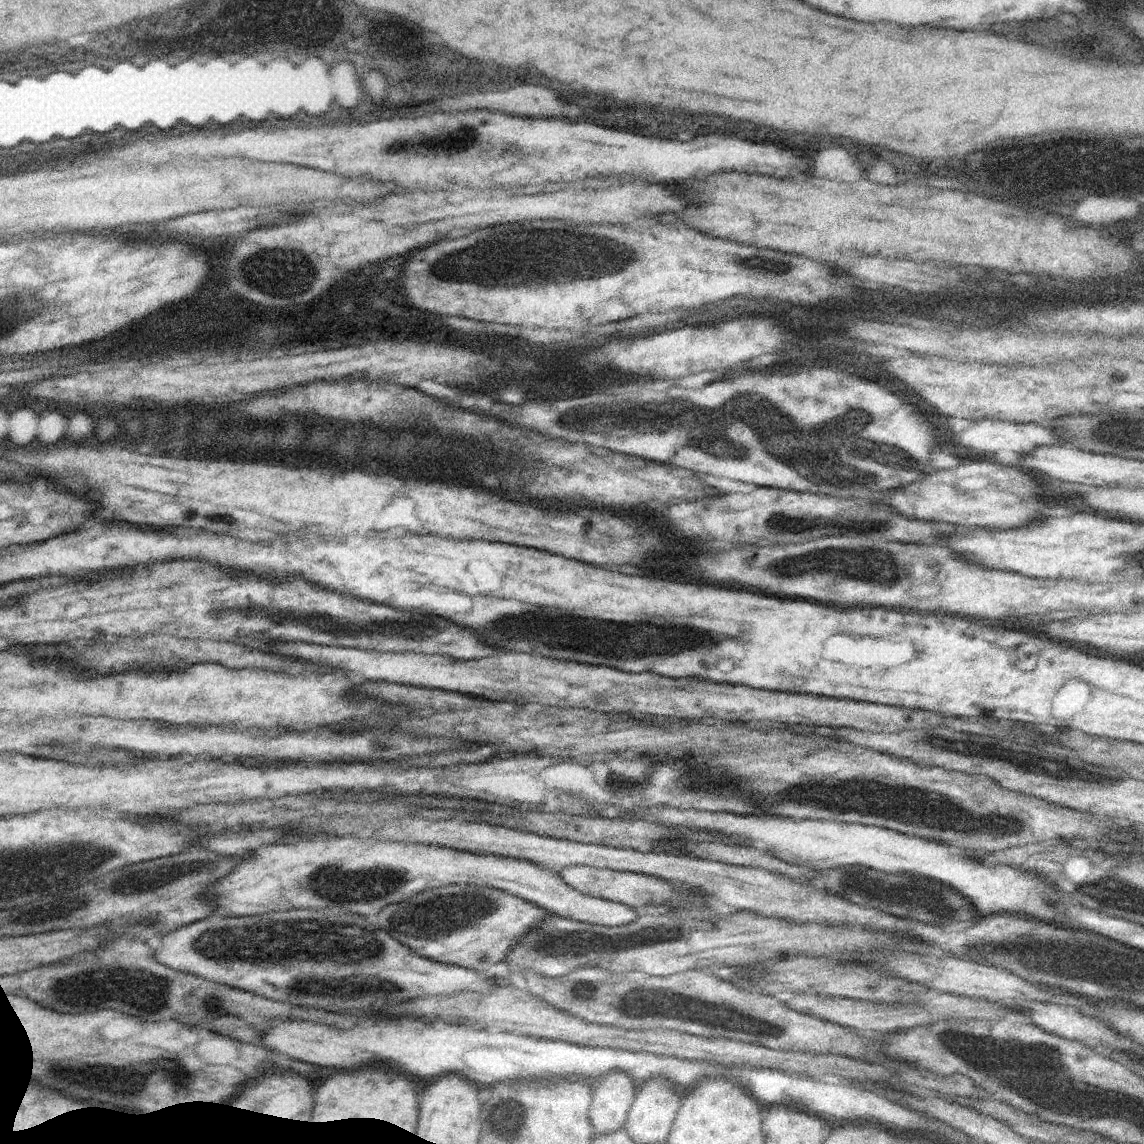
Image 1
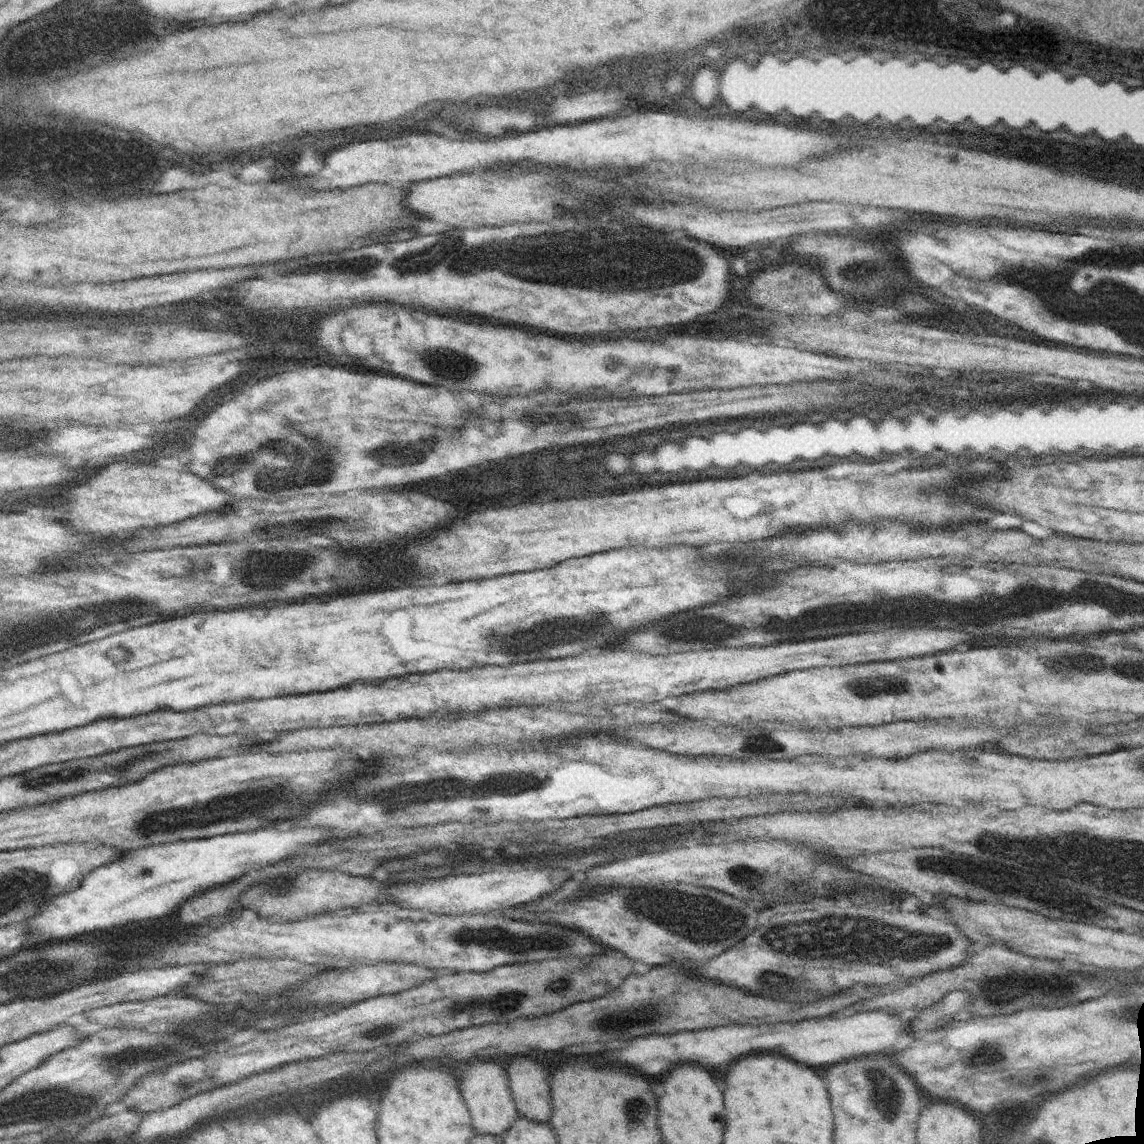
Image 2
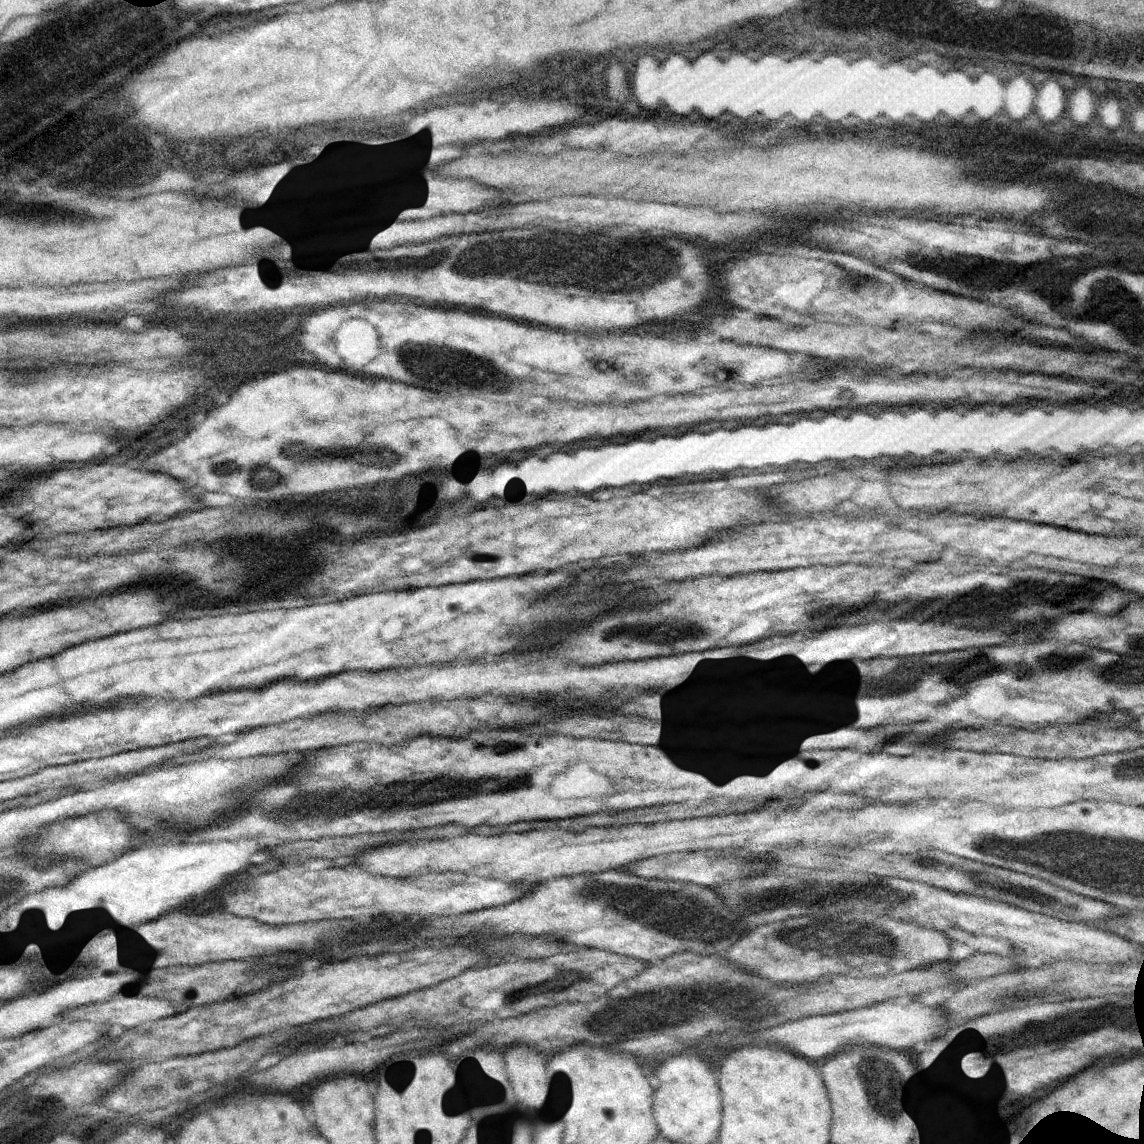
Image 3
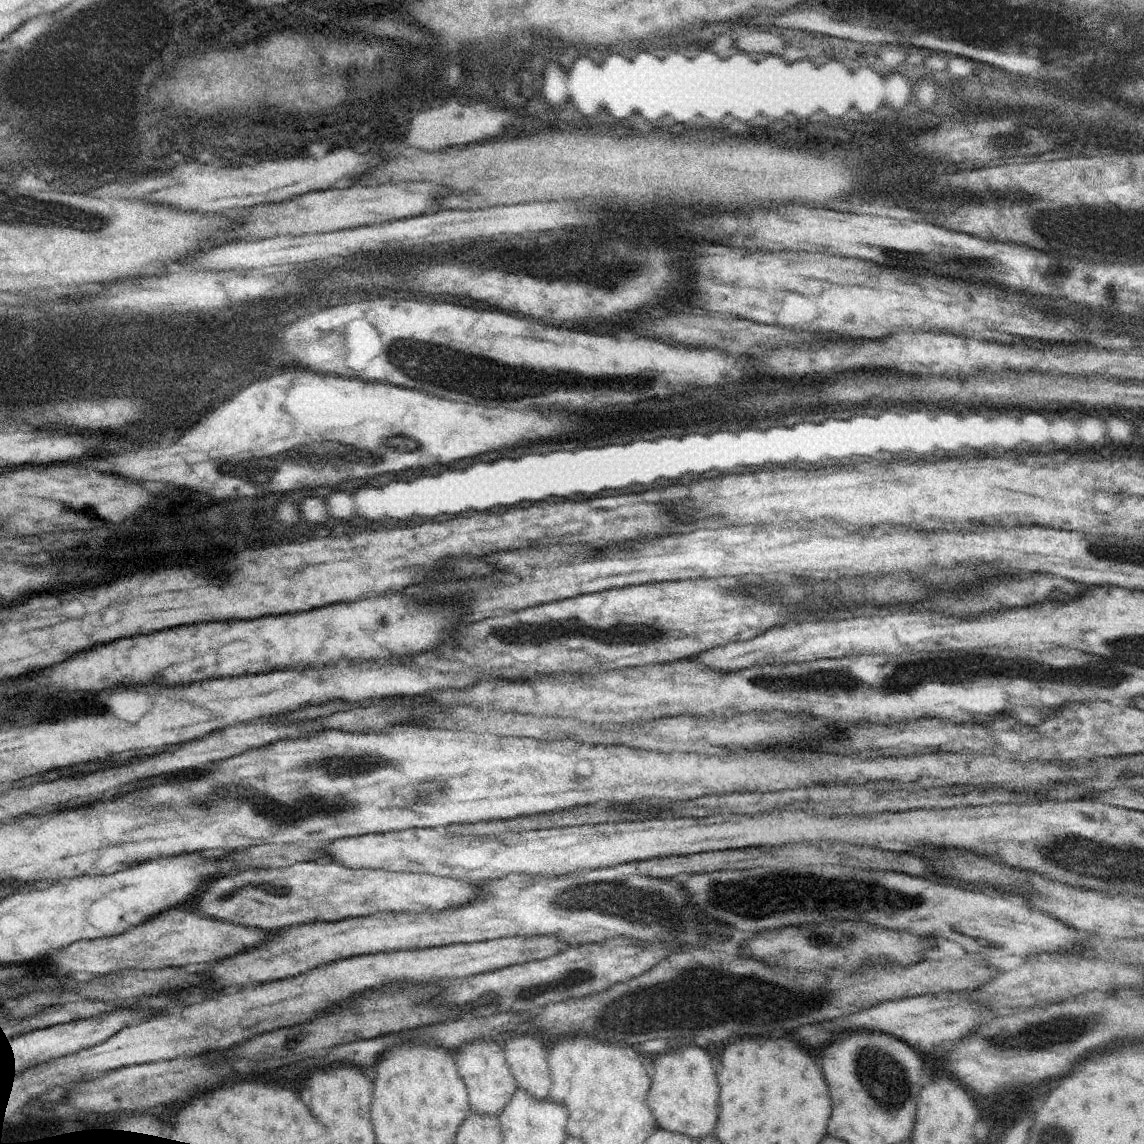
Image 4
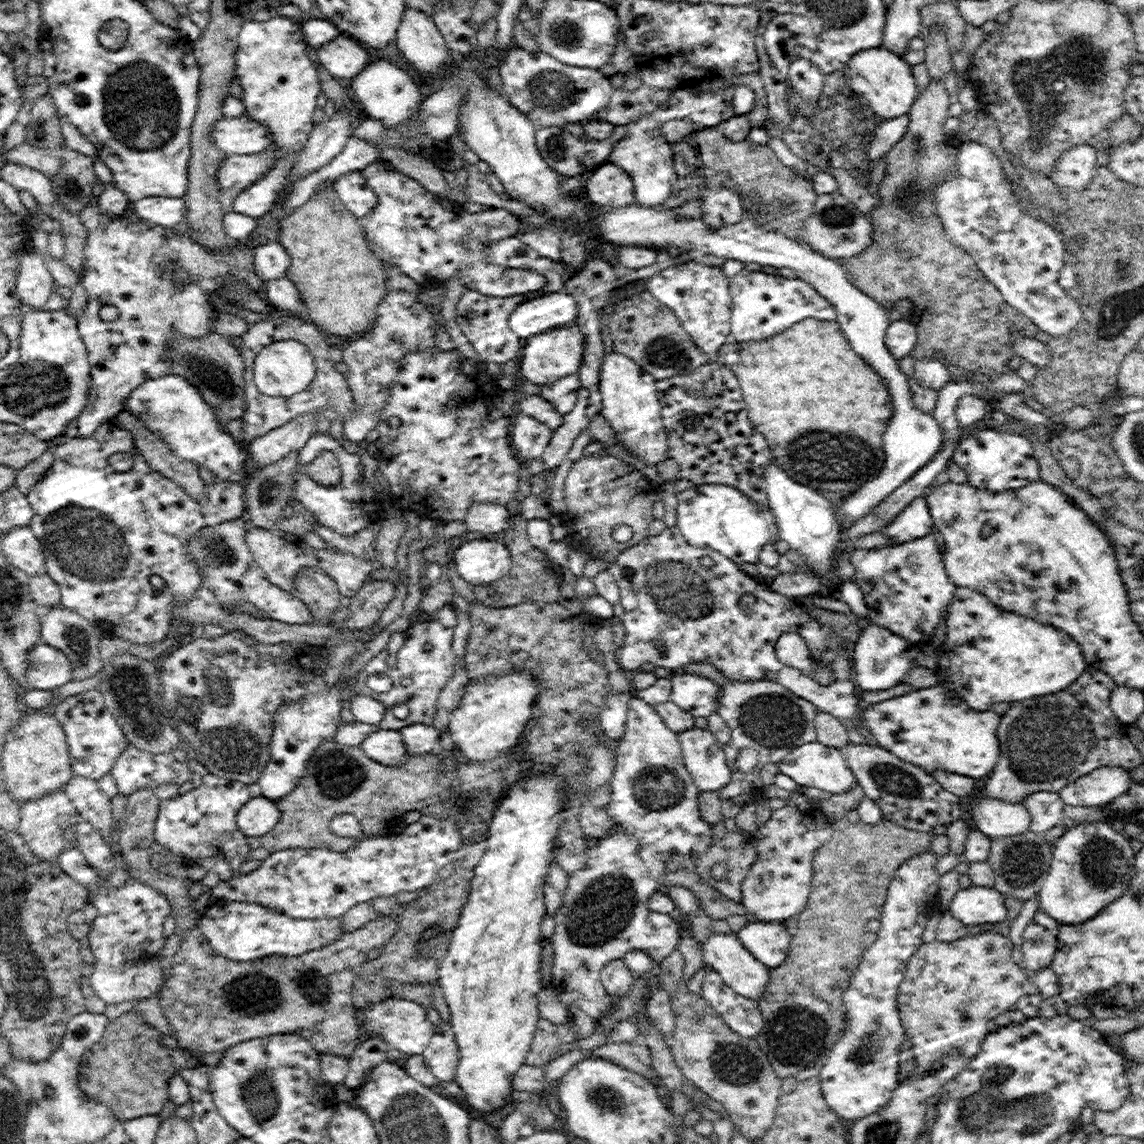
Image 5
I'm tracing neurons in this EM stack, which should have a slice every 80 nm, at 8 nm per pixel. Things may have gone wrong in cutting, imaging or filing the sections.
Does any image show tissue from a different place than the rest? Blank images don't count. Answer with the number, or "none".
5

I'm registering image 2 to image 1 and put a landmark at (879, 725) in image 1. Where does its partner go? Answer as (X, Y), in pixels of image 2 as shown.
(264, 725)

